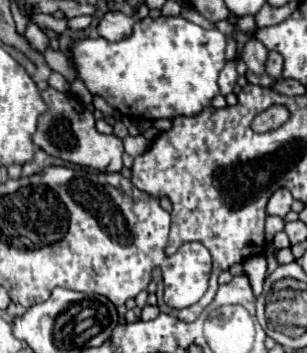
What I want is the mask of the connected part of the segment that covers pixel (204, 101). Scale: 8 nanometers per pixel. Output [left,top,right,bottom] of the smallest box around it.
[72,16,226,120]

